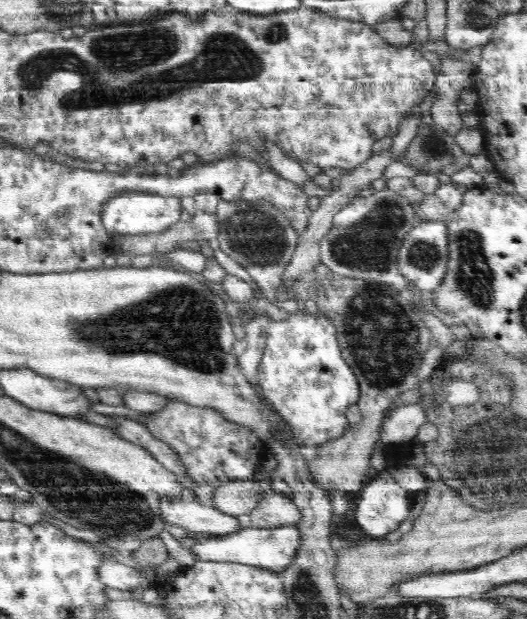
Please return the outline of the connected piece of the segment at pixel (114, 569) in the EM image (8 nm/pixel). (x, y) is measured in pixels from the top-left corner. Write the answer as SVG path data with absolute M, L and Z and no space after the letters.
M114 557L104 558L104 562L98 566L100 581L110 588L118 590L130 590L143 586L140 571L136 568L118 563Z

